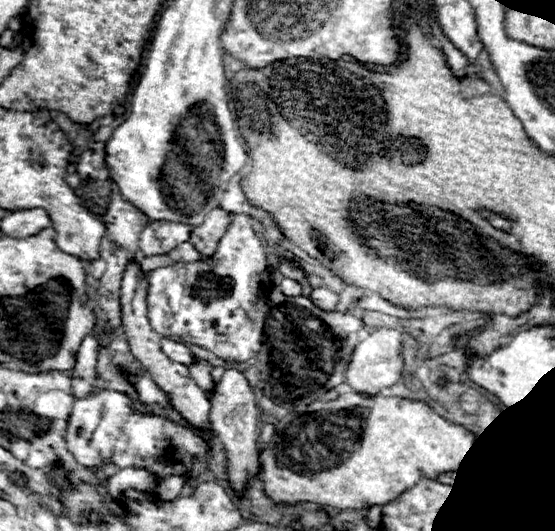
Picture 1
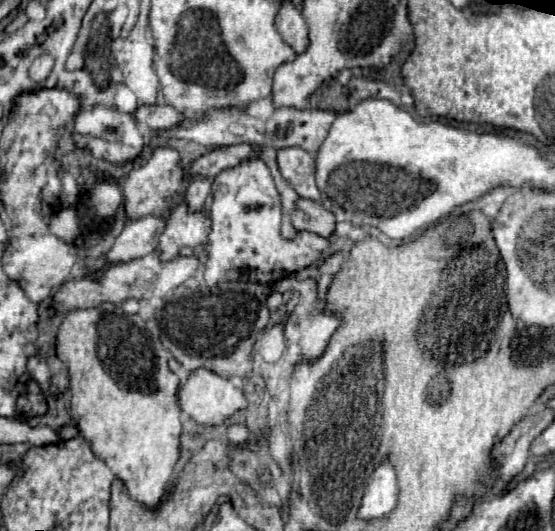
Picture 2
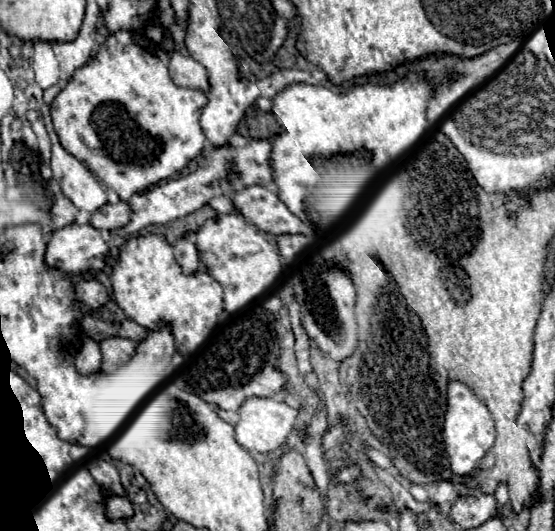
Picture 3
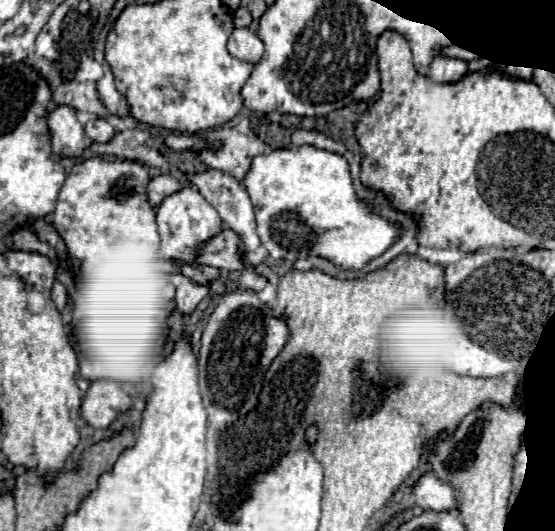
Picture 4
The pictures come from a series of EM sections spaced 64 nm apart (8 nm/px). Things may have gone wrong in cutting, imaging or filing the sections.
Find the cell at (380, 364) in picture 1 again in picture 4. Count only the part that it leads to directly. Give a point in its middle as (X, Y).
(105, 398)

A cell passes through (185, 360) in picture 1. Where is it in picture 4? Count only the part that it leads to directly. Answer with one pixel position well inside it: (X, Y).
(159, 189)

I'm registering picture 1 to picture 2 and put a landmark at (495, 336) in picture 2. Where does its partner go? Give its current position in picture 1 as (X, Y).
(358, 78)

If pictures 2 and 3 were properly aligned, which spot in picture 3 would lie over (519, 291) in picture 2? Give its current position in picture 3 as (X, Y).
(483, 168)

